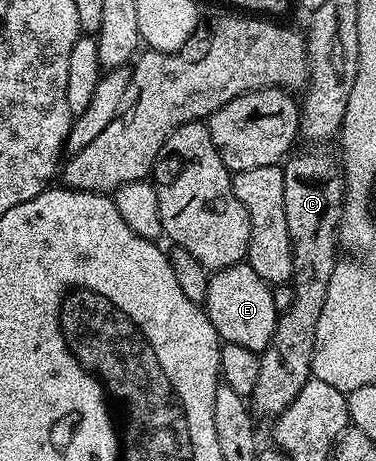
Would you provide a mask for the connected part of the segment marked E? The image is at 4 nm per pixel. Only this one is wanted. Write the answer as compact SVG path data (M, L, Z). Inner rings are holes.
M245 260L211 273L204 309L223 343L240 344L240 348L255 352L265 350L270 343L280 313L274 303L271 283L256 276L256 272Z

